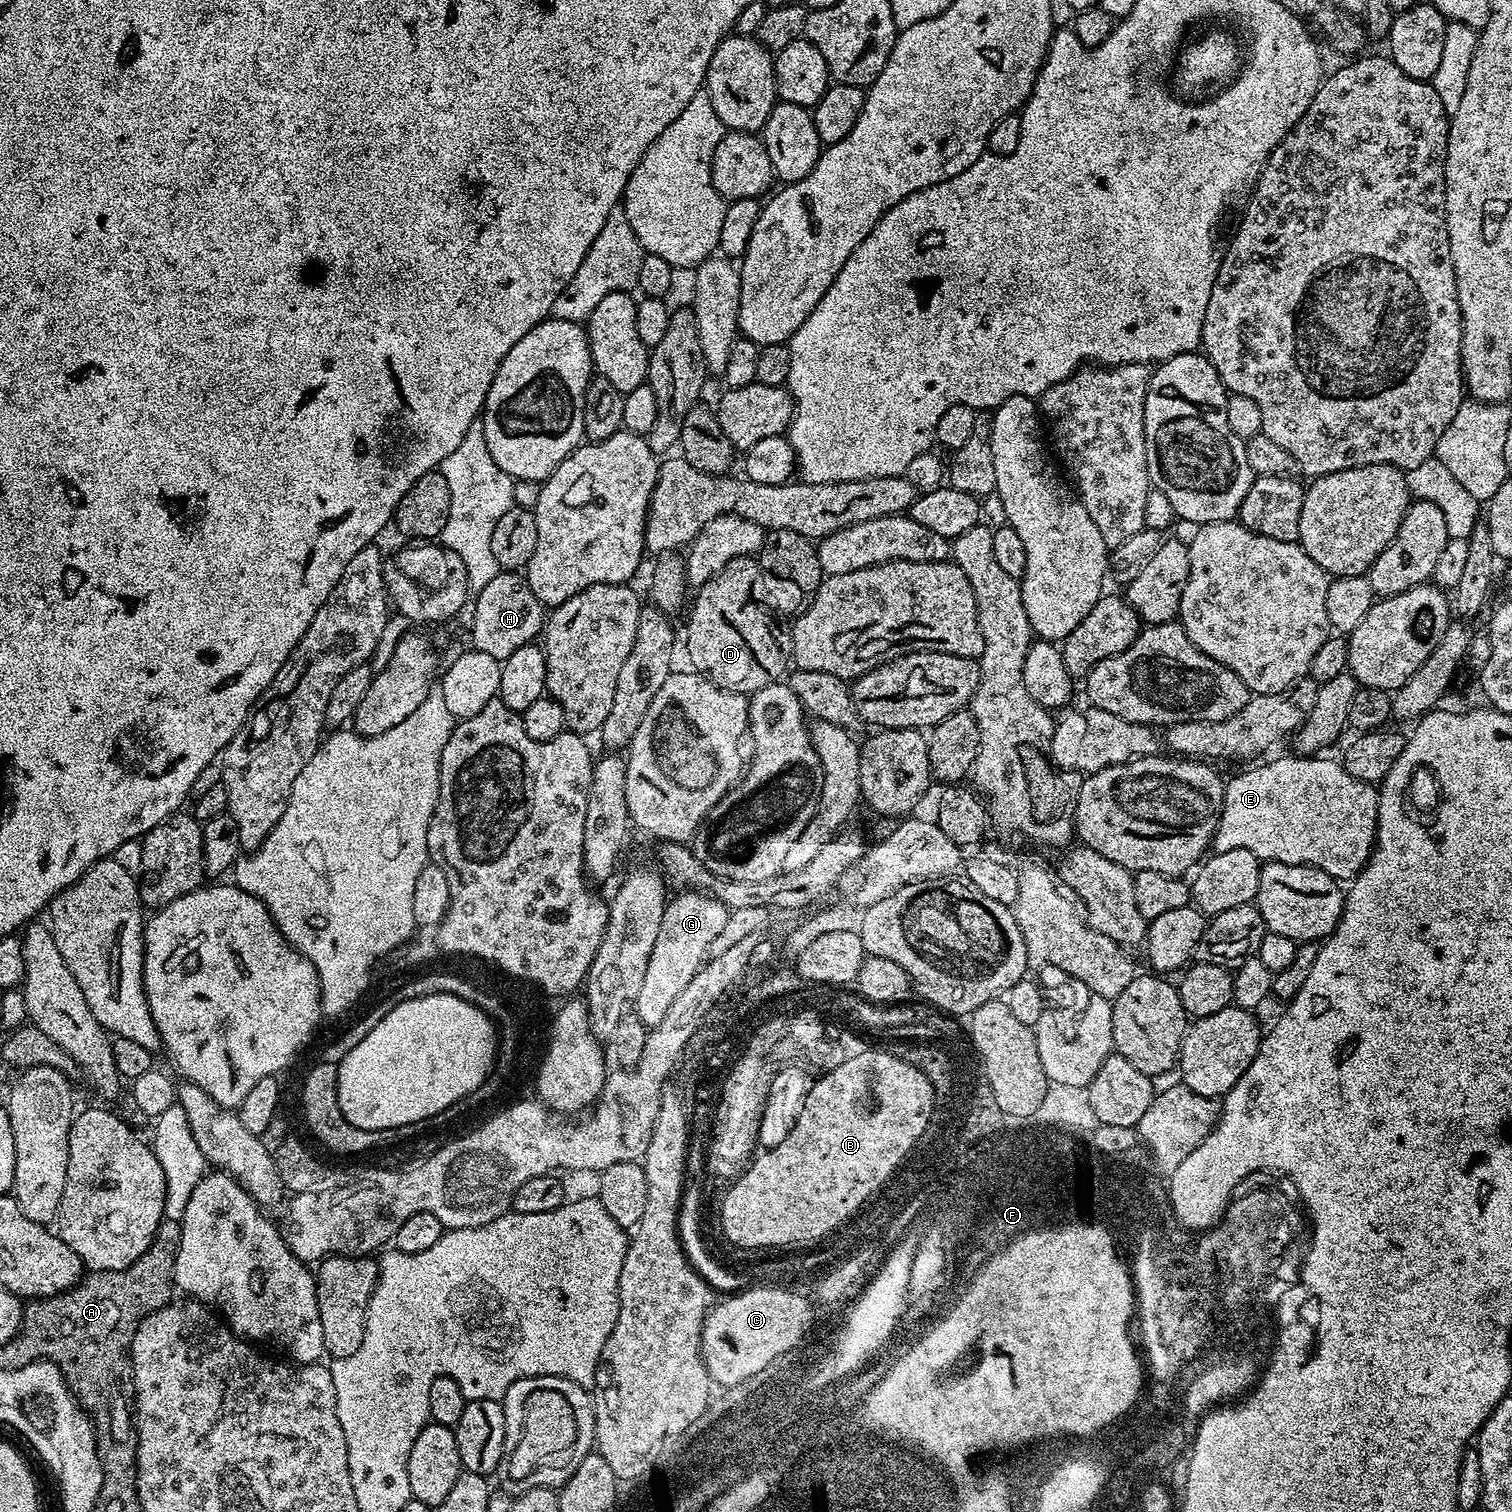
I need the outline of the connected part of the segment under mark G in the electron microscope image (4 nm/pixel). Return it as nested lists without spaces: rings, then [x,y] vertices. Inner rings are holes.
[[[699,890],[681,891],[673,900],[671,897],[665,903],[662,926],[658,926],[658,938],[654,938],[654,950],[650,950],[650,962],[647,963],[646,974],[642,977],[642,990],[638,990],[638,998],[634,1005],[636,1015],[645,1025],[651,1026],[662,1022],[662,1018],[666,1018],[666,1010],[670,1010],[678,994],[686,990],[690,980],[698,974],[704,961],[708,959],[714,938],[718,938],[718,934],[726,930],[726,918],[729,911],[729,908],[722,902],[718,902],[712,896]]]

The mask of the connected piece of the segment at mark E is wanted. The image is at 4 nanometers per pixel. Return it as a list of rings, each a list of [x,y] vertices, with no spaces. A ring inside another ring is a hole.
[[[1299,754],[1291,755],[1280,756],[1277,760],[1265,759],[1263,762],[1253,763],[1251,766],[1248,766],[1253,766],[1253,768],[1248,768],[1245,772],[1238,773],[1232,781],[1229,779],[1225,783],[1224,805],[1222,806],[1222,814],[1216,827],[1216,833],[1212,839],[1212,848],[1217,852],[1225,852],[1226,850],[1250,850],[1250,854],[1257,856],[1261,862],[1277,860],[1278,862],[1286,862],[1287,864],[1308,864],[1311,868],[1317,868],[1326,874],[1330,874],[1333,881],[1351,881],[1353,878],[1359,876],[1361,870],[1366,866],[1366,862],[1372,857],[1373,848],[1376,847],[1376,819],[1378,818],[1379,791],[1373,785],[1354,778],[1344,769],[1343,763],[1339,759],[1320,760],[1324,758],[1309,758]]]

